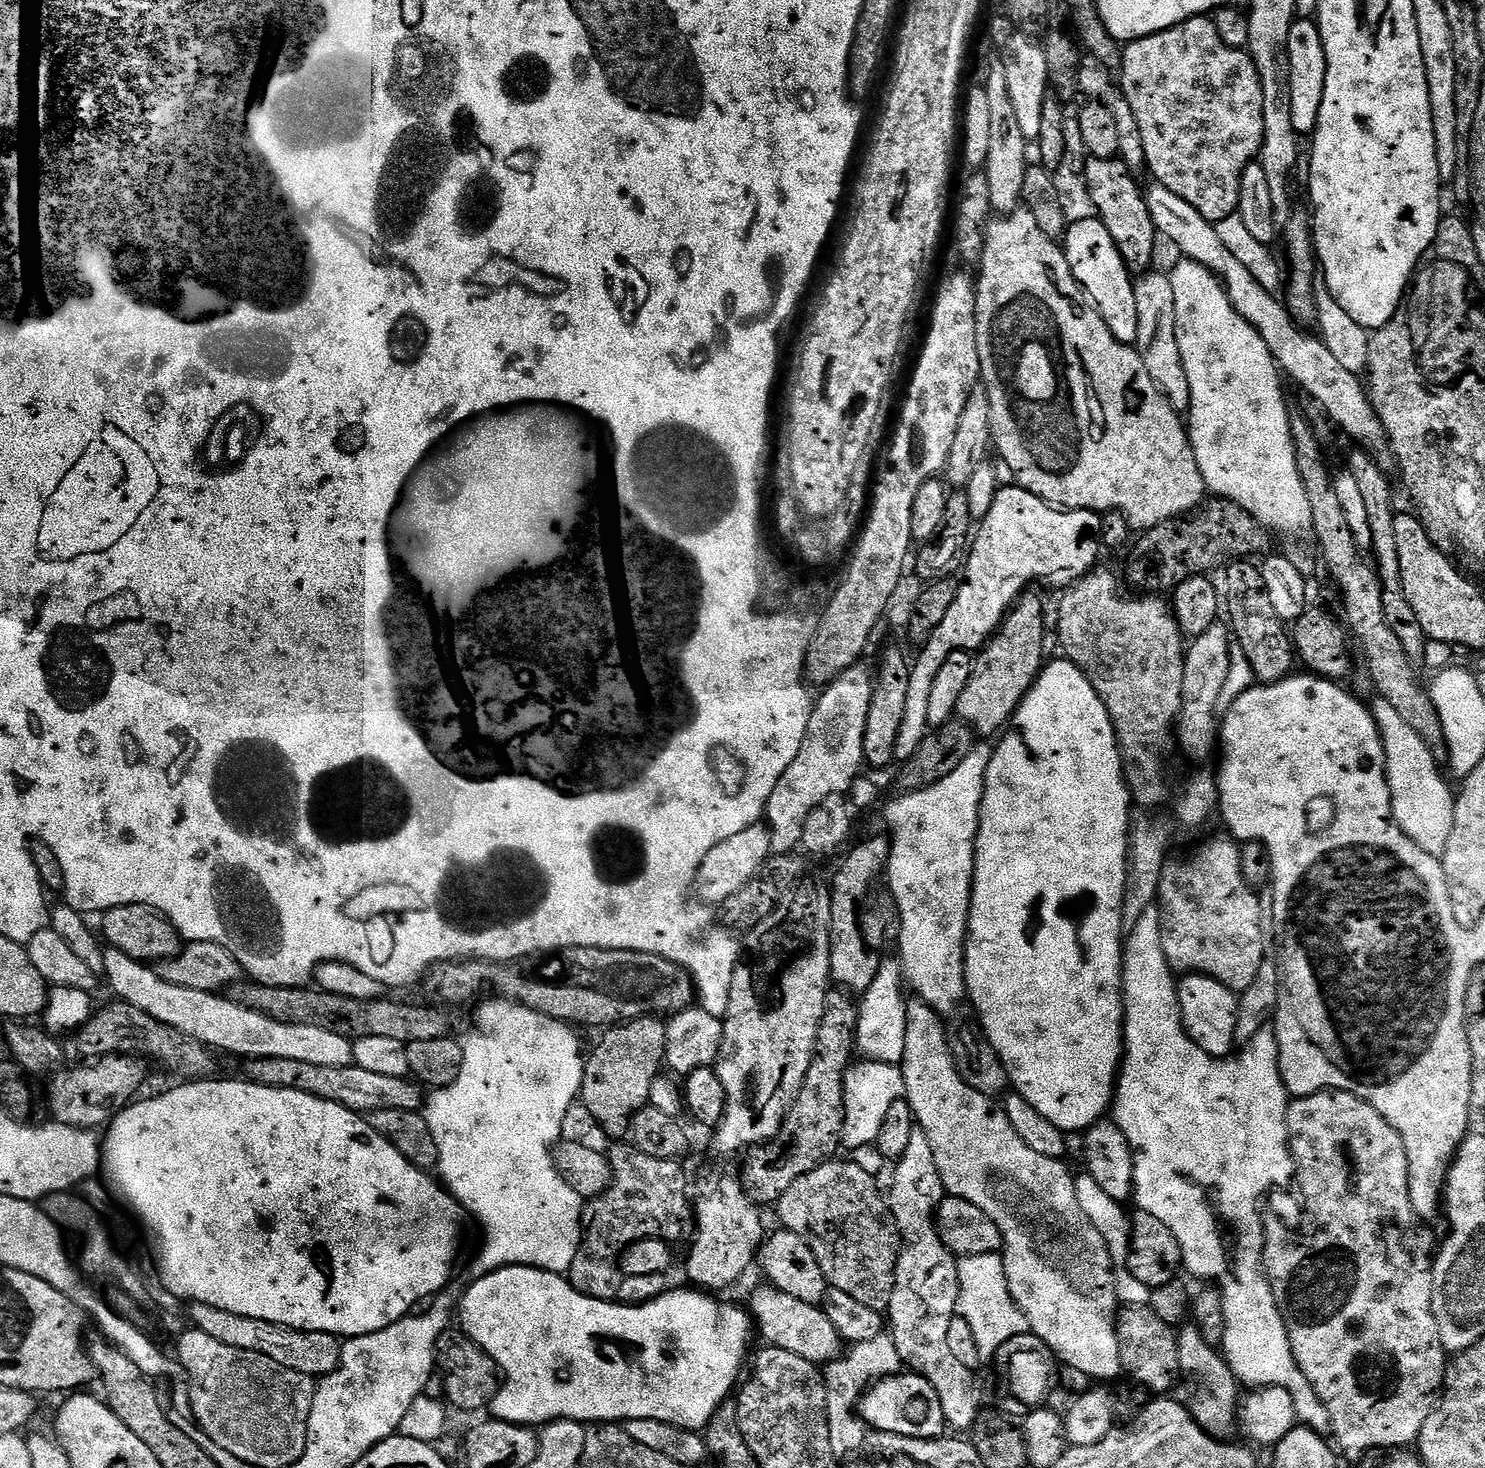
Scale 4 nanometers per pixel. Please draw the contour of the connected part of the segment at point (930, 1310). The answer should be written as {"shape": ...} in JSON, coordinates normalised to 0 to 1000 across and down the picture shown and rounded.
{"shape":[[[614,770],[610,786],[603,791],[602,796],[603,799],[601,801],[601,810],[599,812],[597,810],[597,819],[603,831],[607,847],[602,881],[597,892],[597,899],[607,927],[617,937],[624,939],[629,947],[632,947],[636,971],[639,973],[644,973],[646,975],[644,976],[649,977],[659,966],[661,957],[660,948],[657,946],[658,935],[648,931],[637,915],[640,901],[644,896],[646,862],[644,856],[642,856],[630,839],[629,826],[637,813],[632,794],[629,794],[629,783],[626,783],[626,778],[622,771]]]}

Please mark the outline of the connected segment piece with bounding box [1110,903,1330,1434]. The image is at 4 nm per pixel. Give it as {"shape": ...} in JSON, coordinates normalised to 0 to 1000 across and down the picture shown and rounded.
{"shape":[[[778,615],[772,617],[772,620],[769,620],[769,625],[759,633],[756,676],[757,721],[754,723],[754,732],[747,760],[756,772],[758,772],[762,782],[764,792],[764,819],[768,825],[776,827],[791,841],[797,855],[797,863],[799,866],[801,864],[811,873],[822,874],[821,879],[824,882],[826,892],[823,923],[833,941],[843,946],[863,944],[863,947],[871,952],[873,965],[887,975],[894,976],[896,965],[871,925],[857,875],[848,861],[851,859],[851,852],[846,850],[843,856],[840,856],[843,853],[843,838],[845,832],[846,834],[847,832],[848,816],[861,807],[869,808],[873,798],[870,783],[867,781],[869,747],[863,737],[859,702],[856,700],[847,702],[847,704],[844,704],[844,707],[834,715],[835,720],[834,717],[832,721],[820,721],[812,718],[800,706],[800,702],[795,694],[793,668],[782,647],[781,620]]]}

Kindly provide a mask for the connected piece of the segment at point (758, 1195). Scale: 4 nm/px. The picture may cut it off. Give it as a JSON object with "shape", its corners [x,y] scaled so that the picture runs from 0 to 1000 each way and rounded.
{"shape":[[[558,675],[551,699],[549,714],[547,717],[547,723],[544,731],[541,732],[539,744],[523,774],[511,780],[501,793],[500,806],[507,820],[522,821],[534,805],[564,787],[563,782],[566,781],[566,770],[568,763],[568,732],[572,724],[571,716],[573,717],[575,714],[577,689],[577,682],[570,675]]]}

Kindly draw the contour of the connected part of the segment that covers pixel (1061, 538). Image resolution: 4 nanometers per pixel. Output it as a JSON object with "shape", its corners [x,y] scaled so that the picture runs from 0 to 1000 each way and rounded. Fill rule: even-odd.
{"shape":[[[681,332],[671,334],[667,347],[659,355],[648,385],[649,394],[646,396],[644,407],[636,421],[621,439],[617,452],[615,450],[613,453],[610,485],[603,503],[604,518],[611,518],[618,511],[620,501],[625,496],[624,478],[626,478],[626,467],[629,467],[632,456],[640,446],[662,441],[679,414],[697,395],[704,395],[707,400],[716,402],[739,386],[738,381],[742,377],[741,349],[731,346],[712,346],[688,332]]]}

